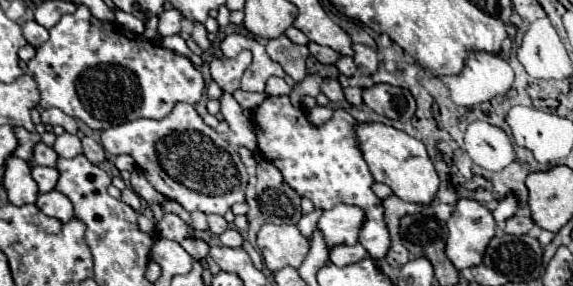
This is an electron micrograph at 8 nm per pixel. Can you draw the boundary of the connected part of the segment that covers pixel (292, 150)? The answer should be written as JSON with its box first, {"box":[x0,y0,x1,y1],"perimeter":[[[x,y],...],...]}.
{"box":[252,95,390,259],"perimeter":[[[288,95],[278,97],[266,97],[262,105],[258,105],[252,121],[258,125],[258,149],[262,151],[264,159],[276,165],[284,177],[284,181],[300,195],[308,197],[314,207],[330,209],[338,203],[346,205],[358,205],[362,211],[366,211],[366,223],[360,231],[360,243],[366,247],[366,251],[376,259],[384,259],[390,241],[388,231],[382,221],[382,205],[380,199],[372,191],[372,175],[368,171],[368,165],[356,145],[356,137],[352,131],[352,125],[356,123],[350,113],[344,109],[336,109],[334,117],[320,127],[314,127],[308,123],[306,109],[292,107]]]}

